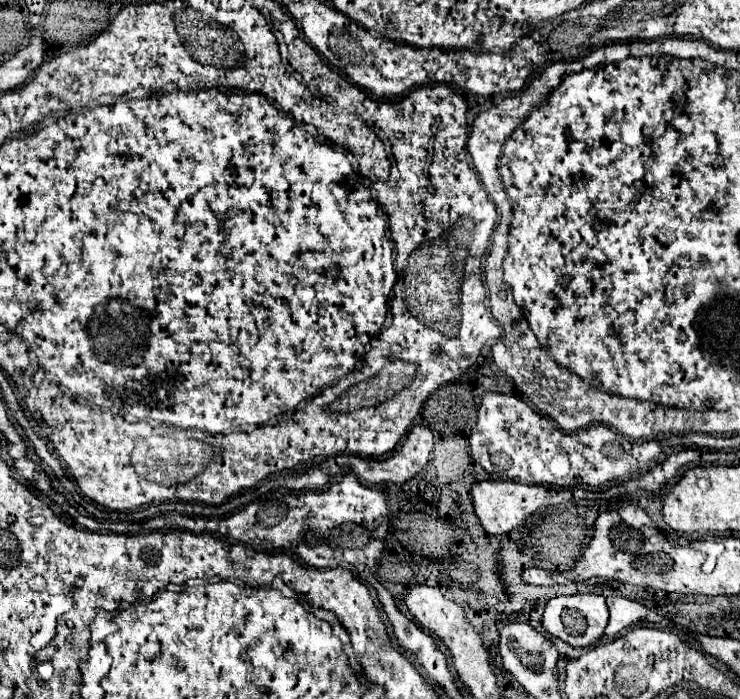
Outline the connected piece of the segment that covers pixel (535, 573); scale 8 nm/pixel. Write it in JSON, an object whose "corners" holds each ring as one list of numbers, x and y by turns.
{"corners":[[526,569,522,573,522,579,530,585,554,585,554,583,564,583,564,573,554,573,544,569]]}

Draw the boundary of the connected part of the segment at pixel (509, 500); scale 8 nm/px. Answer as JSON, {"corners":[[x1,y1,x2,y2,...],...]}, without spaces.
{"corners":[[480,481,472,485,472,499,476,515,480,517,482,527,490,535,502,535,520,525,528,515,532,515,540,507,550,505,550,489,544,485,524,485,516,481]]}

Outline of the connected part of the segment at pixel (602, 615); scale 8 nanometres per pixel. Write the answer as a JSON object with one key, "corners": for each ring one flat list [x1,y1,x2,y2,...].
{"corners":[[570,595,570,597,554,597,546,603,544,629,570,643,572,647,590,647,604,635,604,625,608,625,608,605,602,595]]}

